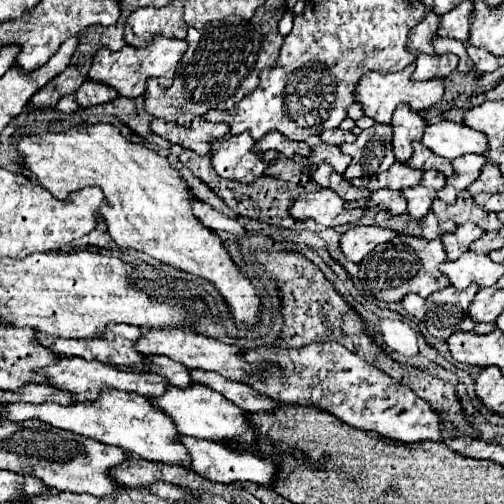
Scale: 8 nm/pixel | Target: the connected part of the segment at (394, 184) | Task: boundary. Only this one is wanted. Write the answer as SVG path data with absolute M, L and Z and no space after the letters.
M394 163L386 173L370 177L366 189L378 191L378 189L392 189L392 191L402 191L406 187L418 185L422 179L422 171L408 167L406 163Z

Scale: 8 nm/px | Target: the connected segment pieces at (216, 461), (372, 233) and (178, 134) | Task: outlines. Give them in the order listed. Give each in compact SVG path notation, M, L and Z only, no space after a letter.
M178 435L178 439L182 439L182 445L186 447L186 451L190 451L190 469L196 471L198 475L210 479L210 481L218 481L218 483L236 483L236 481L250 481L256 485L272 485L278 467L274 461L270 459L262 459L254 453L248 451L236 451L232 447L226 447L222 443L214 443L214 441L206 441L206 439L194 439L194 437L184 437Z
M354 225L350 227L342 237L340 237L340 249L346 255L348 261L360 263L376 245L388 243L396 237L392 229L380 229L380 227L360 227Z
M152 119L150 131L168 139L170 143L176 143L176 145L182 145L182 147L194 151L196 155L208 155L215 141L212 139L219 138L217 136L219 134L212 133L212 125L214 123L196 119L190 127L178 127L176 123L164 123L162 119Z

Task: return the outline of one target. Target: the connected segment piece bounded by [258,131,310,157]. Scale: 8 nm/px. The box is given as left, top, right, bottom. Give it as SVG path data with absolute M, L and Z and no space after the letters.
M272 131L272 133L266 133L262 139L260 139L260 143L258 143L258 149L260 149L260 153L264 153L264 151L278 151L278 153L282 153L282 155L286 155L286 157L292 157L292 155L308 155L310 153L310 147L306 145L306 143L296 143L296 141L290 141L288 137L284 137L282 133L278 133L278 131Z

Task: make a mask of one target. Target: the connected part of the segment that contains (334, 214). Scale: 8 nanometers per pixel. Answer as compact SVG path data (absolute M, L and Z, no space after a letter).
M320 189L316 193L304 193L290 205L290 215L298 221L314 219L324 227L336 227L356 223L364 215L362 209L344 209L344 201L334 191Z

